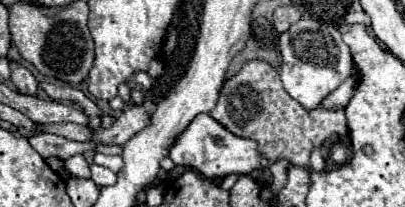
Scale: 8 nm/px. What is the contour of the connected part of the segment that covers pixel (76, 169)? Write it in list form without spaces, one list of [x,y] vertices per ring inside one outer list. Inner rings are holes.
[[[73,155],[69,159],[65,159],[65,169],[73,175],[73,177],[81,177],[81,179],[89,179],[89,163],[85,161],[83,155]]]

